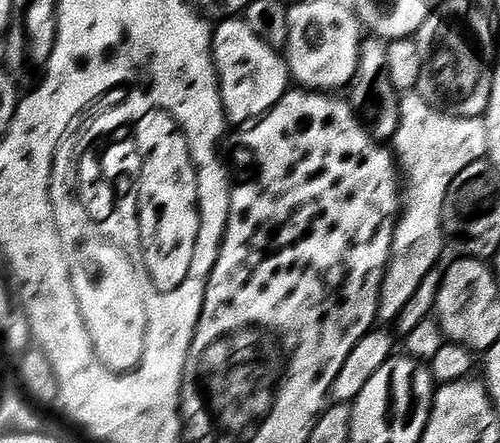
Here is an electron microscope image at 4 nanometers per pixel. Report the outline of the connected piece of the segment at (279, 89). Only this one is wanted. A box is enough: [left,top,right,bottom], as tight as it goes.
[213,18,291,124]

